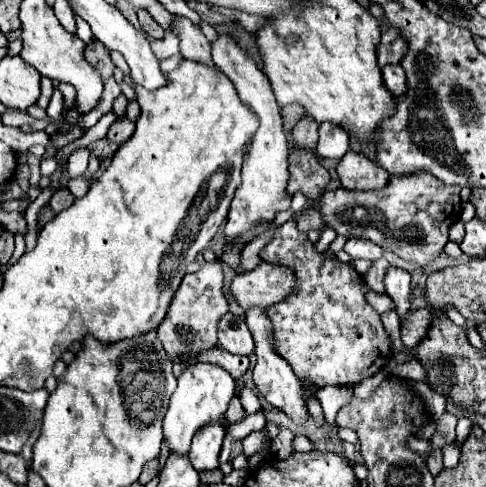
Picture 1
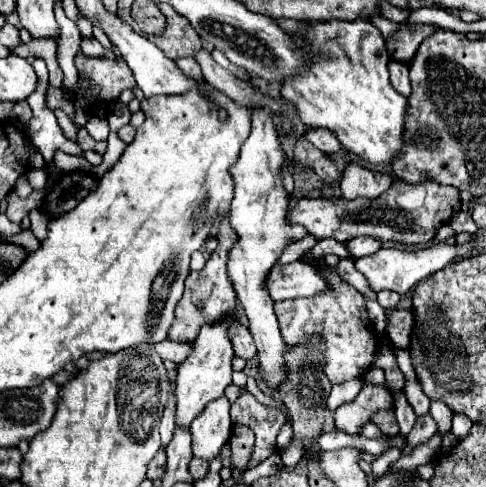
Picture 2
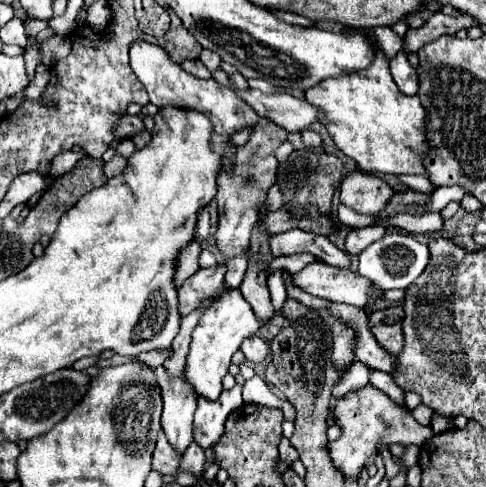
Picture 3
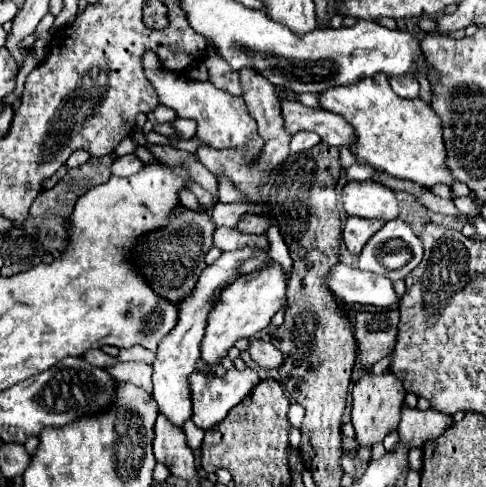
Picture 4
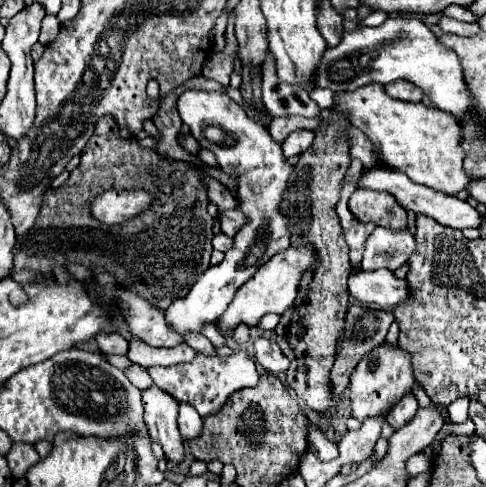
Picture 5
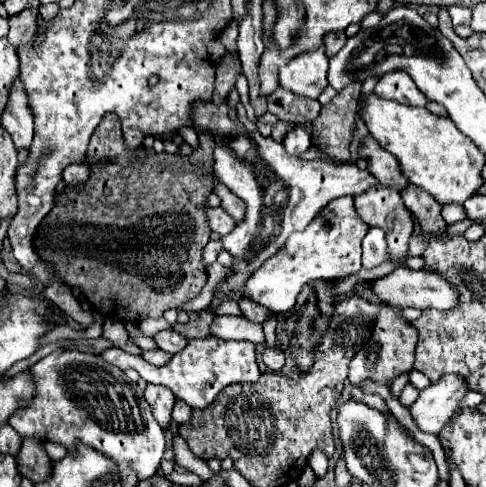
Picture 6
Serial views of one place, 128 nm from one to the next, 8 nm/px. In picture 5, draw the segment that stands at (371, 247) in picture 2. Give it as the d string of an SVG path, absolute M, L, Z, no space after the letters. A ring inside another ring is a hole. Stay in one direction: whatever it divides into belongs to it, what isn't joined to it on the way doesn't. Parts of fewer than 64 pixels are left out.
M352 160L348 172L344 174L344 184L342 184L340 200L336 204L336 214L340 216L344 238L346 238L346 244L350 248L350 262L352 262L352 266L358 266L360 264L366 238L376 228L376 224L364 224L364 222L356 220L354 214L348 210L348 198L350 198L350 194L356 188L356 184L352 184L352 180L356 180L356 176L360 176L360 170L364 170L363 164L360 164L358 160Z

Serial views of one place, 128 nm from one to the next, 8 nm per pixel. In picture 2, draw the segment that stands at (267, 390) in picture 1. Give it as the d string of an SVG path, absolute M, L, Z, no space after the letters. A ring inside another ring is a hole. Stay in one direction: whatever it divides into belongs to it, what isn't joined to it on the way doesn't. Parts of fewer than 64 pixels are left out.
M256 106L250 108L250 116L252 116L252 132L248 140L242 144L238 162L232 166L236 192L230 206L230 226L238 234L238 240L228 252L228 274L234 284L236 296L244 306L244 312L248 316L248 328L258 348L260 378L266 382L268 388L280 390L280 386L288 378L286 360L284 360L286 344L278 330L278 320L274 316L274 302L268 296L264 284L268 270L278 262L282 250L292 240L304 238L308 230L300 226L290 226L286 222L286 212L290 204L290 194L286 192L282 182L286 152L280 144L280 136L274 126L272 110L266 106Z

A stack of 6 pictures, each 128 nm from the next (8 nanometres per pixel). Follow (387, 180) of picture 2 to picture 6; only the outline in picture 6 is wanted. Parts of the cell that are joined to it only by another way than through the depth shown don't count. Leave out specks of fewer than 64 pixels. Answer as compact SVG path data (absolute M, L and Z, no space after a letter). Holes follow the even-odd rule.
M384 186L370 188L364 194L354 196L354 210L366 224L378 226L386 232L390 258L404 264L414 218L404 206L400 194Z

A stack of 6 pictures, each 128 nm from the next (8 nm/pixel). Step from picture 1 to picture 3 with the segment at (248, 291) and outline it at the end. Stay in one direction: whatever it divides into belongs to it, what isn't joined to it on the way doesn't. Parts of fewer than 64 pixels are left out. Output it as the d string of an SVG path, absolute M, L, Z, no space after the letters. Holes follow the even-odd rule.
M320 260L304 266L300 272L290 274L290 282L300 290L330 300L330 302L344 302L358 308L364 308L372 286L368 280L358 276L356 272L332 268Z

